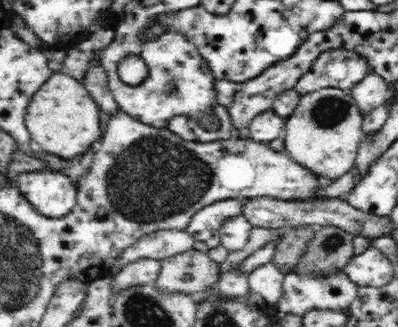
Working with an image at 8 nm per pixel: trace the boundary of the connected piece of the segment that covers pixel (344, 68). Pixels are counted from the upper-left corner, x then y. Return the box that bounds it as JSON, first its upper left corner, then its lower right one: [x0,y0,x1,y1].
[293,48,371,97]

